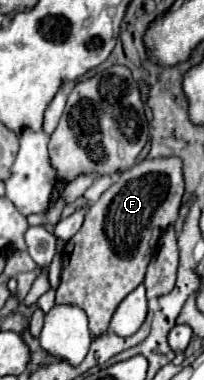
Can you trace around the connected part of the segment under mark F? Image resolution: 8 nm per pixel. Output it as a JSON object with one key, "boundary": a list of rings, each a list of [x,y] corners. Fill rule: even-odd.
{"boundary":[[[177,156],[169,158],[145,158],[137,162],[129,172],[123,172],[117,182],[113,182],[101,198],[89,208],[85,214],[85,222],[81,230],[65,244],[63,248],[63,274],[61,284],[57,288],[55,304],[69,304],[81,308],[89,318],[89,330],[93,338],[99,338],[107,332],[113,312],[121,304],[121,300],[135,290],[143,278],[145,268],[151,262],[159,238],[167,232],[169,226],[175,224],[179,216],[179,206],[185,194],[185,180],[183,180],[183,160]]]}

